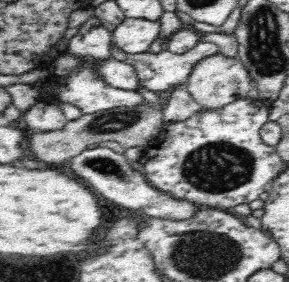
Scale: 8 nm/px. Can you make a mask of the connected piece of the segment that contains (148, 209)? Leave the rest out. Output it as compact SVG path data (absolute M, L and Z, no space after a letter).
M92 146L87 150L83 150L68 160L69 170L83 178L95 192L99 192L101 196L105 196L107 200L125 206L125 208L133 208L133 210L142 210L145 215L153 219L161 219L167 221L191 221L194 220L201 210L201 206L192 204L184 199L174 198L168 193L157 190L148 183L144 177L142 170L135 171L129 165L129 161L122 154L117 154L111 148L106 146Z

